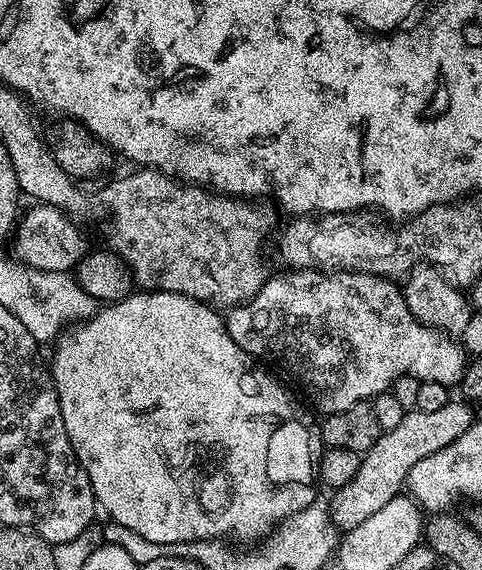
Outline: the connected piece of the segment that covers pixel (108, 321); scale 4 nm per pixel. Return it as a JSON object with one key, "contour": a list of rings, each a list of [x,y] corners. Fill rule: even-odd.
{"contour":[[[137,289],[119,303],[102,306],[96,315],[74,326],[70,335],[62,334],[55,343],[57,348],[53,351],[51,374],[53,388],[59,397],[59,409],[63,413],[63,429],[67,429],[75,457],[91,481],[97,506],[102,512],[106,511],[119,526],[126,527],[131,534],[149,543],[176,545],[221,541],[226,538],[224,535],[234,535],[241,543],[249,543],[252,539],[261,541],[272,535],[292,515],[315,503],[313,498],[319,488],[317,466],[323,450],[318,420],[313,420],[296,403],[298,400],[276,374],[258,365],[252,355],[235,345],[231,333],[225,327],[225,319],[217,315],[220,314],[209,304],[183,293]]]}

